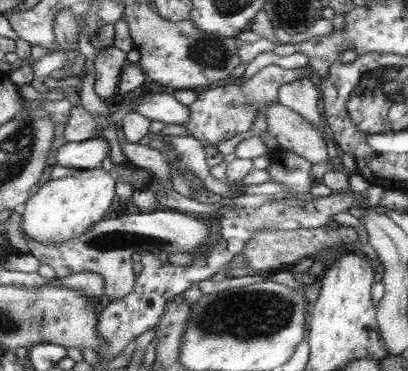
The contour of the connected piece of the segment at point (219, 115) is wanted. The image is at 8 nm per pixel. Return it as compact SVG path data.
M268 65L259 70L251 78L244 78L241 84L232 83L217 85L215 88L204 89L197 92L197 99L189 106L189 120L183 122L191 136L201 141L203 146L215 145L232 138L236 134L254 128L259 118L259 107L269 102L278 102L277 88L281 84L289 84L293 80L314 77L314 71L307 65L302 68L285 69L279 65Z

